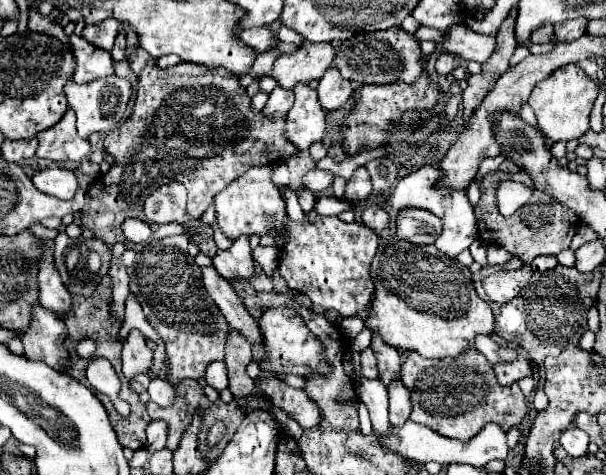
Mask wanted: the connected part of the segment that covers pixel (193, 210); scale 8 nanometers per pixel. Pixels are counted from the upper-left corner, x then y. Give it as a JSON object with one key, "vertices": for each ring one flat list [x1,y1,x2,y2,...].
{"vertices":[[135,46,135,50,127,58,131,70,139,78,135,108,119,128,105,136,105,150,115,158,115,164,105,176,101,176,101,180,95,180,95,184,87,190,81,218,81,224,93,230,95,238,107,242,109,246,123,242,127,248,143,250,143,244,131,244,129,240,125,240,121,224,125,218,145,220,143,202,161,184,173,180,181,182,187,188,189,196,187,214,191,218,201,218,201,214,213,202,215,194,221,192,235,178,239,178,243,172,253,166,269,166,275,162,283,162,297,154,297,148,291,142,285,142,283,136,285,116,275,114,273,118,265,118,261,112,253,114,251,98,245,94,245,88,241,88,239,78,233,78,233,74,229,74,227,70,207,68,193,62,179,62,171,68,161,70,155,64,157,60,145,54,141,46]]}

